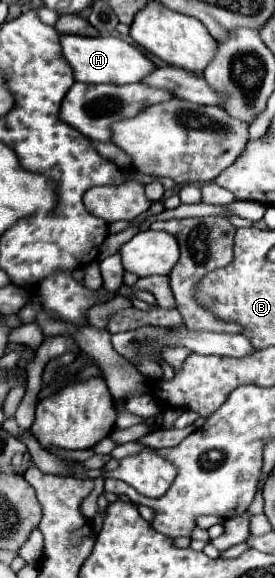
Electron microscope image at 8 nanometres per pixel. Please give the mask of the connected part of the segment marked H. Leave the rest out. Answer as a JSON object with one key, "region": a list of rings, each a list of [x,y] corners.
{"region":[[[60,35],[62,57],[72,67],[74,79],[80,83],[138,83],[146,73],[154,69],[154,63],[142,55],[134,45],[112,37],[112,35],[98,35],[98,37],[82,37],[82,35]]]}

